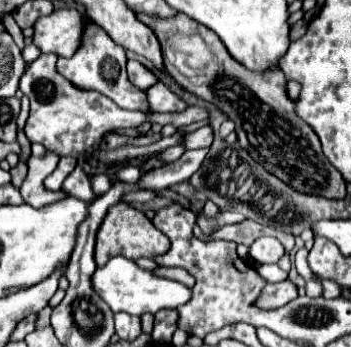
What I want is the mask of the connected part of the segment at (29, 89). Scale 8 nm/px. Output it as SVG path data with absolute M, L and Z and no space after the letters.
M51 53L39 55L33 63L29 63L19 89L31 101L29 119L25 123L27 139L31 143L41 143L45 149L57 153L59 157L63 155L89 157L99 149L103 135L115 129L133 129L143 123L151 123L151 125L159 123L161 127L165 125L183 127L183 125L191 125L195 121L207 119L207 111L201 107L187 107L179 113L143 113L143 111L121 109L109 97L99 95L97 91L79 89L71 85L71 81L67 81L57 71L55 63L57 63L57 55L51 55Z

